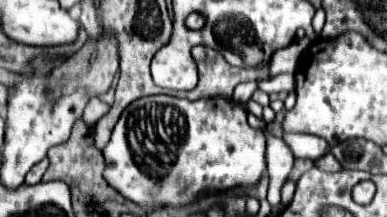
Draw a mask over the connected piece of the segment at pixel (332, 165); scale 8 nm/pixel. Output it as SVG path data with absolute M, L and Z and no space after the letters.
M328 153L328 155L320 157L320 159L316 159L314 163L316 163L316 167L326 169L326 171L338 171L338 169L340 169L340 163L332 157L332 153Z

